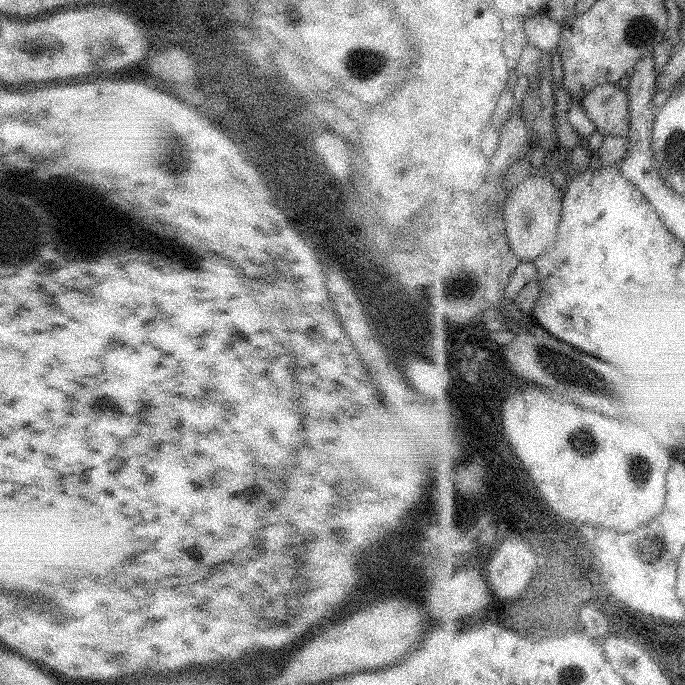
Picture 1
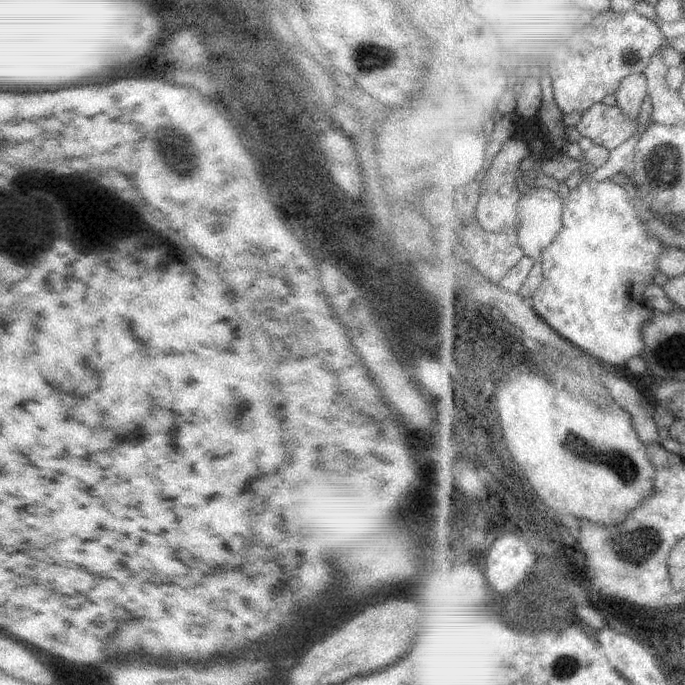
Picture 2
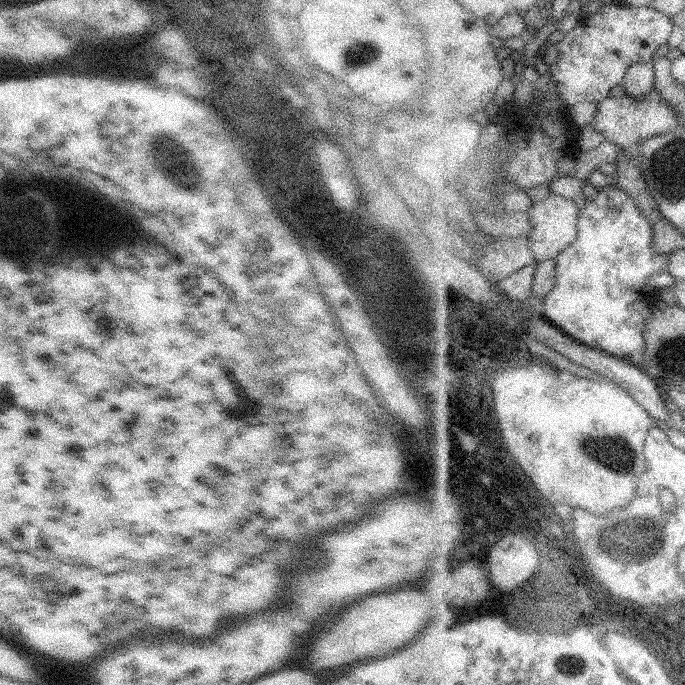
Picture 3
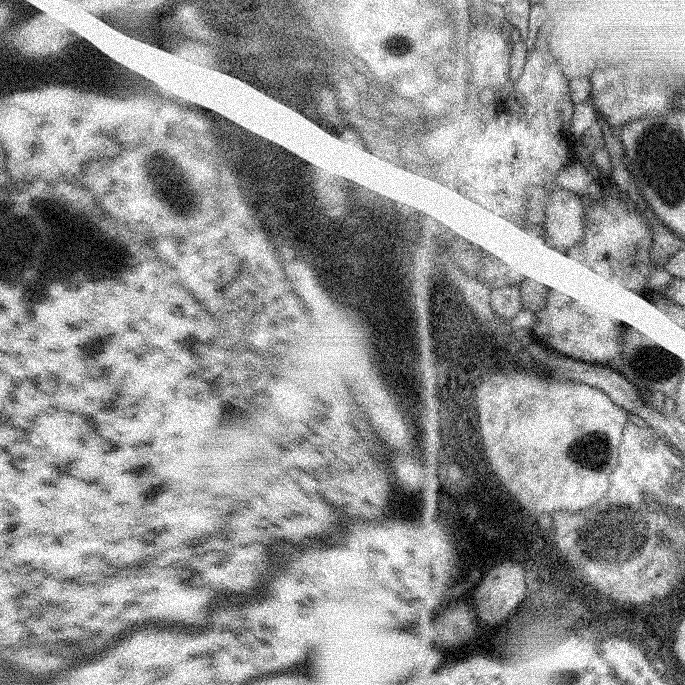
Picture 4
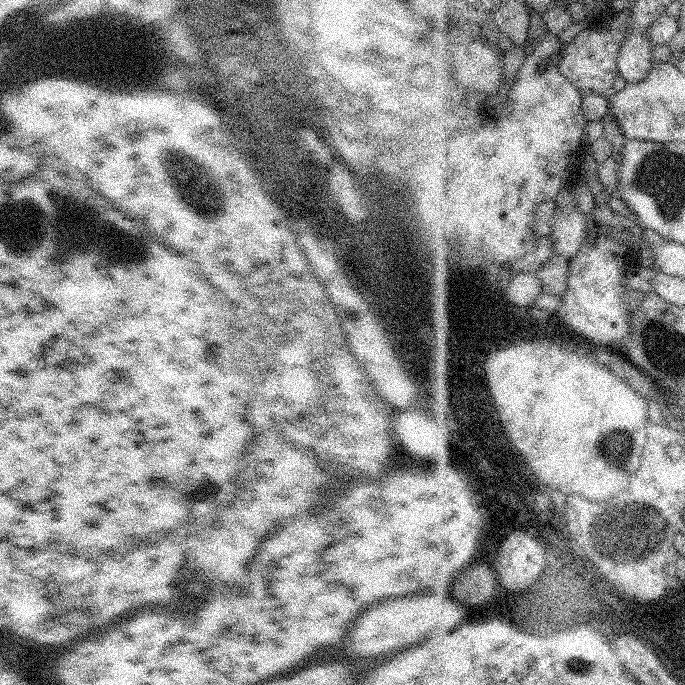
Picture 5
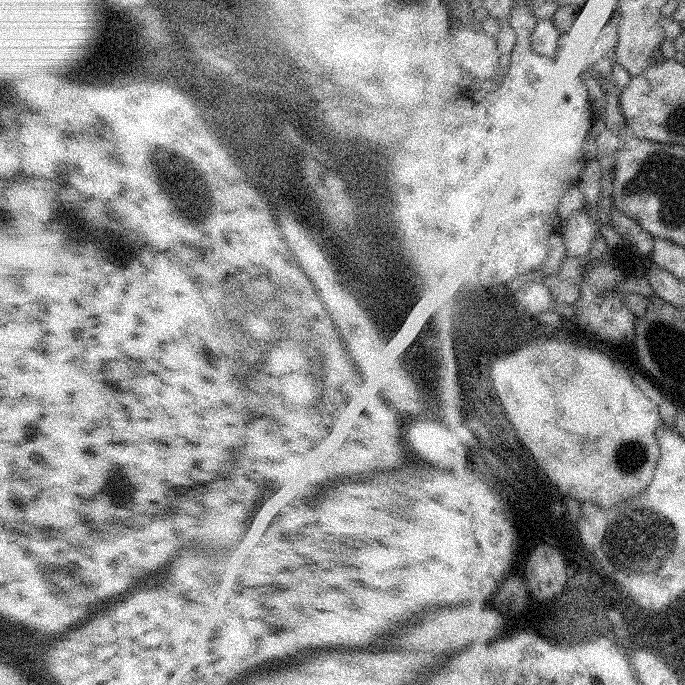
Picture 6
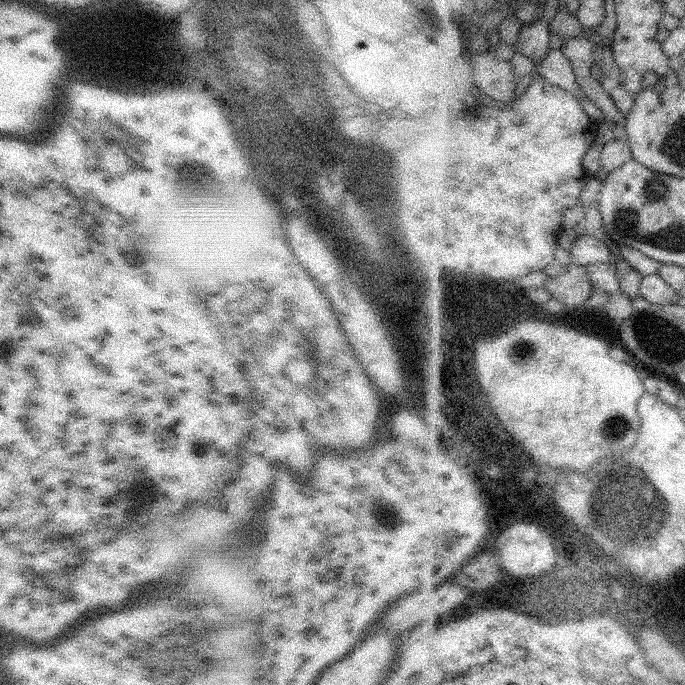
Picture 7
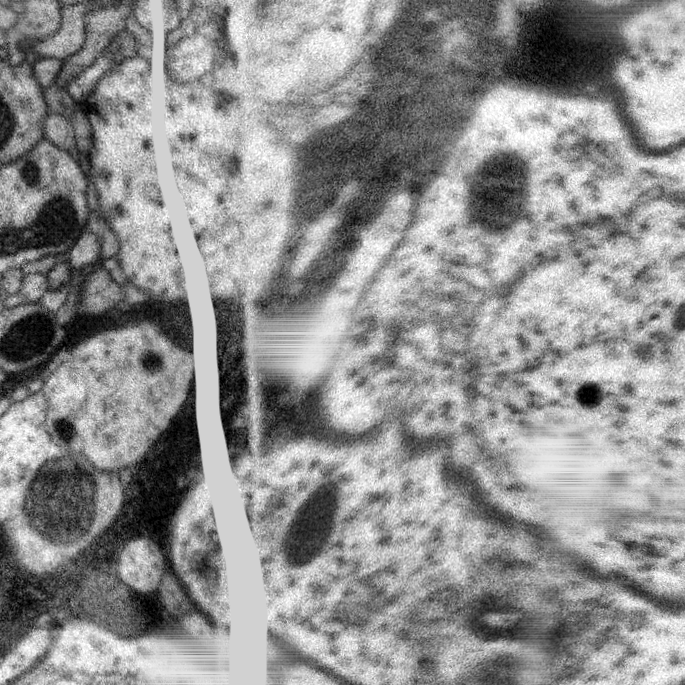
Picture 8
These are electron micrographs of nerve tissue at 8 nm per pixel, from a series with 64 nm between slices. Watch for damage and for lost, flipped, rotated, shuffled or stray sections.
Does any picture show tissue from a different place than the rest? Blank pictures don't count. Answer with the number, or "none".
none

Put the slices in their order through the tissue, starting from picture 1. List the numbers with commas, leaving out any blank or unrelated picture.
1, 2, 3, 4, 5, 6, 7, 8

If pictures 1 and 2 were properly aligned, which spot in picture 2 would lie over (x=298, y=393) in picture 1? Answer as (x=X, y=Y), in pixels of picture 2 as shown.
(x=291, y=408)

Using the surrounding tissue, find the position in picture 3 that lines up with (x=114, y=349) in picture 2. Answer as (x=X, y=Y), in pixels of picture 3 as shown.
(x=116, y=342)

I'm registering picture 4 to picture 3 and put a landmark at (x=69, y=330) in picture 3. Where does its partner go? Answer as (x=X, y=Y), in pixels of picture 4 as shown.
(x=59, y=351)

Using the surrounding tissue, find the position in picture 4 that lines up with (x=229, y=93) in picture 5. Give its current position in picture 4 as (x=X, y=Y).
(x=246, y=66)

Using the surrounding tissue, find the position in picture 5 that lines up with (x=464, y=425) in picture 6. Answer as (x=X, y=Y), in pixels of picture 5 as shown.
(x=451, y=411)

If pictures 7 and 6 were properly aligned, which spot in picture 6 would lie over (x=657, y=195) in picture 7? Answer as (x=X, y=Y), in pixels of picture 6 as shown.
(x=657, y=172)

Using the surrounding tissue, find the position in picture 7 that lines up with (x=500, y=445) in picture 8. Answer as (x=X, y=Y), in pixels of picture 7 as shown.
(x=210, y=449)

